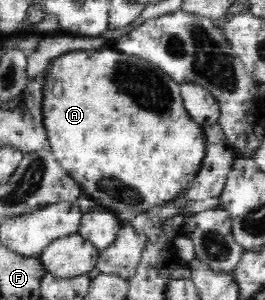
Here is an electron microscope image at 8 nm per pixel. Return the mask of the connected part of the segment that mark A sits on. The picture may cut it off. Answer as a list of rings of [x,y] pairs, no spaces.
[[[109,45],[98,50],[74,51],[65,53],[53,60],[47,86],[44,90],[43,112],[48,141],[50,142],[49,148],[54,152],[59,165],[69,172],[71,178],[81,184],[86,196],[95,200],[101,208],[111,212],[129,214],[133,218],[138,214],[145,216],[149,212],[165,208],[167,204],[184,196],[191,184],[197,180],[197,174],[201,172],[201,168],[205,164],[206,146],[209,143],[204,126],[199,125],[187,112],[180,91],[180,83],[159,67],[139,57],[121,54]]]

